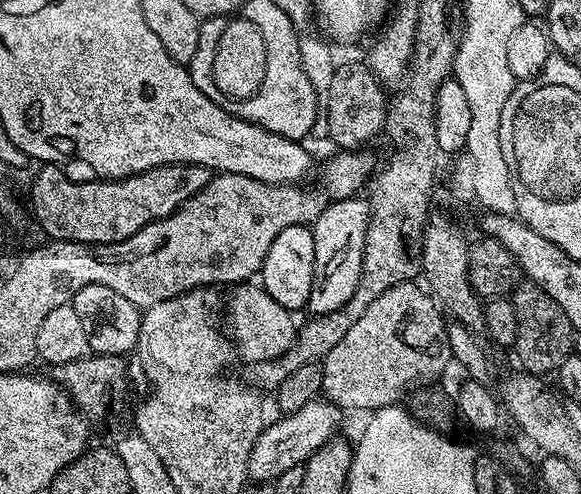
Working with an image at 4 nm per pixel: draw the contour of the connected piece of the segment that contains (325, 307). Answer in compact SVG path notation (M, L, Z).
M365 198L336 199L326 206L320 213L320 217L312 224L314 244L316 245L316 265L312 273L312 293L308 293L308 301L305 310L311 316L332 313L332 309L340 309L352 293L356 293L356 285L360 281L362 272L362 258L364 257L364 245L366 244L366 230L370 220L370 205Z

